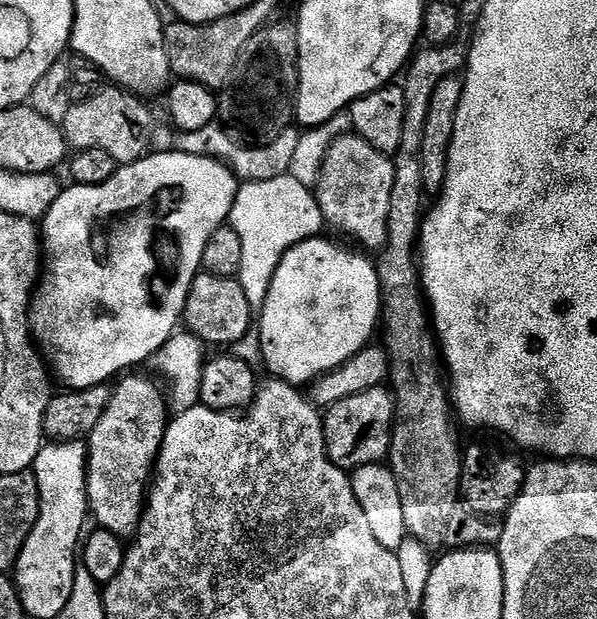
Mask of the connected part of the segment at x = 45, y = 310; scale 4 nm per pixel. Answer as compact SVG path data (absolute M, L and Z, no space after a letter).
M158 151L150 152L149 156L143 158L141 161L136 161L130 165L122 165L118 168L117 174L111 179L107 179L107 183L99 183L98 185L79 185L76 183L70 184L69 186L62 188L58 199L56 199L54 205L45 214L43 218L43 224L40 226L39 233L43 238L43 253L47 258L47 273L50 273L53 277L48 277L48 275L42 276L39 281L39 288L33 294L33 300L31 302L31 312L29 314L29 323L33 330L33 336L35 338L36 344L40 346L43 350L43 356L46 362L51 363L52 368L55 370L57 368L57 373L62 377L63 380L69 384L68 388L70 390L74 389L90 389L96 385L103 385L112 382L112 377L116 373L124 374L126 371L124 369L129 369L132 365L141 365L145 360L156 358L157 352L159 352L162 347L164 347L169 340L178 332L179 326L182 324L183 318L185 316L185 308L187 307L187 299L189 298L189 292L193 290L193 284L197 278L197 274L202 272L205 263L205 252L209 246L210 241L212 241L214 235L216 235L217 230L222 228L230 220L233 206L237 204L237 193L239 190L239 177L237 173L234 172L228 164L223 161L218 161L215 158L200 157L199 155L189 155L181 153L178 151L170 151L171 153L157 153Z

